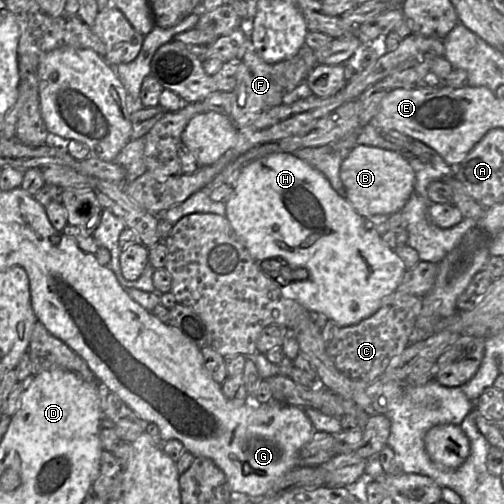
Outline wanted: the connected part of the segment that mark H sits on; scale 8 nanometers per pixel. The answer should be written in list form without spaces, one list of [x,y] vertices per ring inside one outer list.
[[[273,152],[261,158],[255,159],[237,173],[232,181],[234,189],[233,195],[226,202],[225,217],[230,222],[237,237],[248,250],[252,258],[261,261],[267,258],[281,258],[285,260],[291,269],[305,268],[309,274],[306,279],[291,281],[287,286],[283,287],[283,293],[286,297],[296,300],[311,313],[322,313],[328,320],[333,320],[339,326],[356,325],[362,320],[373,315],[382,304],[384,298],[397,291],[404,273],[407,270],[401,258],[391,249],[383,240],[376,230],[366,229],[366,218],[363,218],[353,208],[351,203],[340,196],[331,186],[329,180],[317,169],[313,168],[306,161],[298,158],[293,153],[289,152]]]

